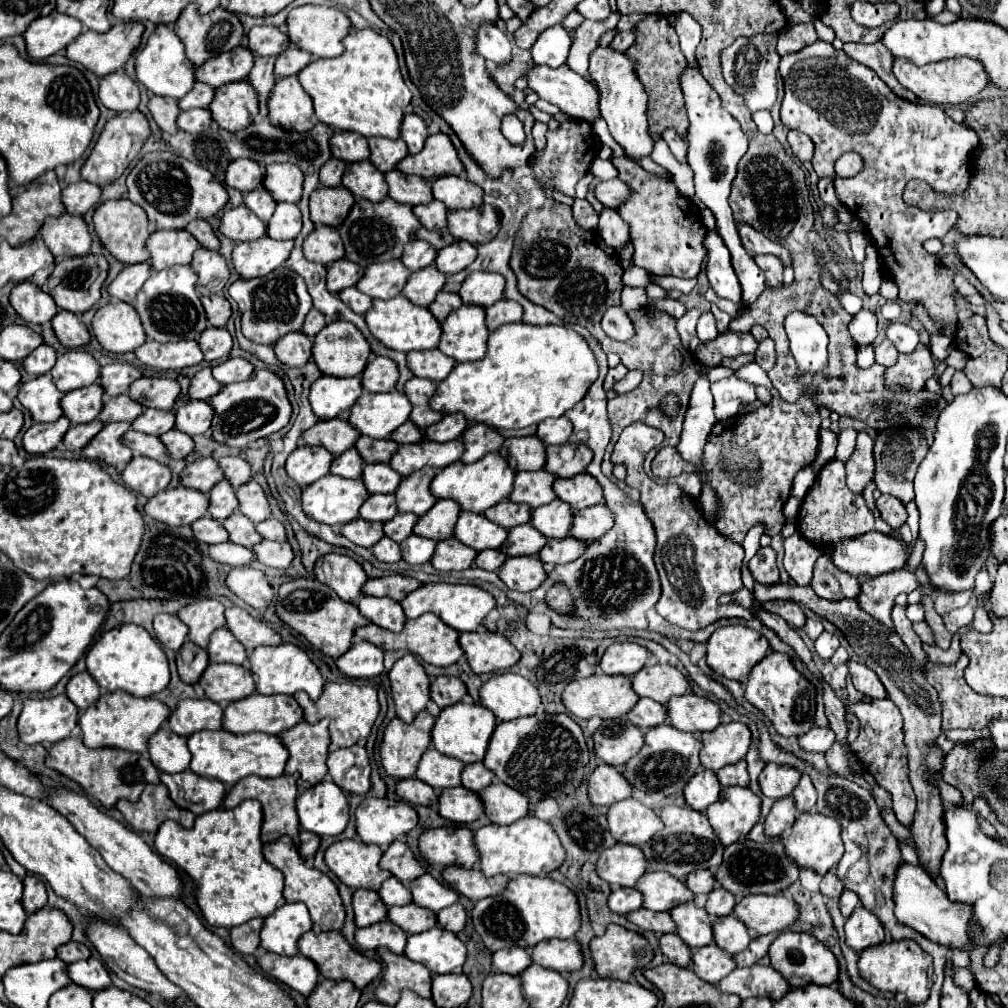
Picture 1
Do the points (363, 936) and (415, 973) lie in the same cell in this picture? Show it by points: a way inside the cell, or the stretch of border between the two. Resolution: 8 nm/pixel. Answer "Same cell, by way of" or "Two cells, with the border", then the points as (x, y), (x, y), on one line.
Two cells, with the border (377, 950), (381, 949), (382, 947), (385, 947), (389, 948), (389, 950), (392, 953), (404, 955)

